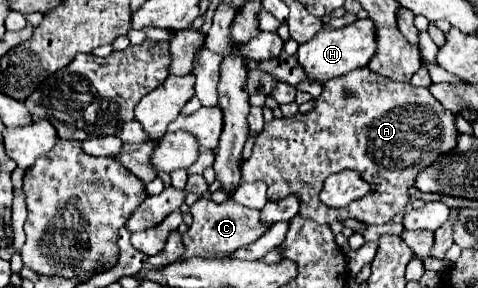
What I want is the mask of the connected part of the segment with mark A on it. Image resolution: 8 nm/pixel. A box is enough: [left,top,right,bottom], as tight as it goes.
[241,66,457,224]

